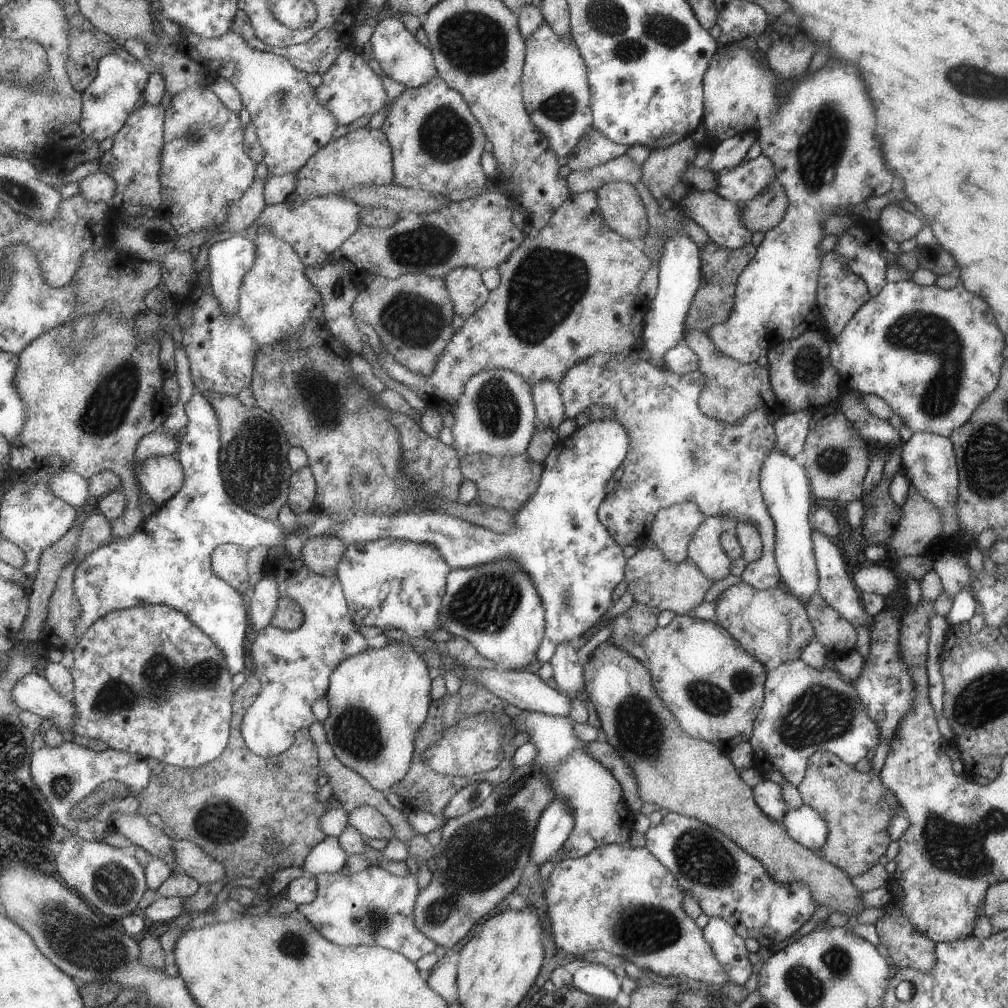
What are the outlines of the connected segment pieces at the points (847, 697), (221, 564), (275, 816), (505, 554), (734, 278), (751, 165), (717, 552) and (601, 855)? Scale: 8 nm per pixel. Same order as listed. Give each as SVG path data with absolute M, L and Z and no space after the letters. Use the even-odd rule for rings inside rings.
M795 658L779 664L779 667L766 670L765 699L758 717L754 720L753 735L748 740L753 748L753 768L758 774L777 771L786 782L797 787L806 777L806 765L816 751L829 751L850 765L865 757L865 754L880 742L879 728L862 708L855 684L850 680L842 680L831 665L821 669L819 672L801 658Z
M224 543L215 548L212 556L212 568L215 576L229 584L231 588L243 592L245 588L251 588L247 582L247 570L245 570L247 554L243 547L233 543Z
M253 674L251 676L247 676L246 680L234 690L234 708L233 708L233 718L230 720L230 738L229 742L226 744L226 749L222 752L221 755L217 756L213 762L198 767L198 768L180 768L171 764L166 764L160 762L155 769L152 770L153 778L143 790L143 792L139 792L137 794L137 798L139 798L140 803L140 816L148 817L151 814L156 814L159 816L161 821L161 830L165 832L171 839L180 840L186 839L191 840L196 846L199 848L203 848L211 858L215 858L217 862L221 862L224 868L224 875L231 878L240 878L240 877L253 877L257 880L267 880L269 876L273 876L275 872L279 870L283 870L287 867L295 867L299 868L305 863L305 859L310 853L313 851L315 847L318 846L324 839L326 839L326 835L319 830L319 818L325 814L325 806L321 806L317 800L315 800L315 792L317 792L317 784L313 782L315 778L317 778L317 748L315 748L315 744L313 744L313 740L309 738L309 734L307 734L307 728L303 728L294 738L294 743L291 744L290 748L287 748L287 751L284 751L282 754L278 756L269 756L266 758L259 758L259 756L255 756L254 753L249 752L246 748L245 742L242 740L241 736L241 721L242 717L246 714L248 708L251 707L251 704L254 703L255 698L259 695L262 686L261 682L255 677ZM267 842L279 842L281 844L281 850L279 850L279 854L269 854L267 850L265 850L265 846L267 846Z
M613 417L607 420L593 420L585 426L576 428L563 439L557 439L556 444L549 450L547 456L542 461L543 472L539 478L538 488L533 492L533 496L529 498L526 504L523 504L522 508L513 513L513 530L511 532L493 532L493 530L482 528L478 525L471 525L466 521L459 520L459 518L454 518L453 516L447 516L447 514L439 513L402 513L401 515L395 515L392 517L379 516L379 515L352 515L351 517L345 517L345 520L337 522L333 518L329 518L325 514L317 513L315 518L312 521L307 523L297 521L296 528L293 528L293 533L302 540L315 538L317 536L333 536L337 540L341 540L346 546L353 544L355 542L369 542L375 540L382 540L385 538L395 538L395 540L407 540L415 542L415 544L429 544L433 548L437 549L441 554L443 560L447 565L450 566L450 569L459 569L459 568L470 568L475 566L481 566L481 564L487 564L487 562L495 562L495 560L517 560L519 568L523 568L523 572L527 572L531 576L531 580L534 581L535 588L538 589L539 597L542 598L543 605L545 606L545 635L542 637L542 643L539 644L539 649L537 651L537 664L544 663L551 659L551 656L555 653L555 648L558 648L559 644L563 642L570 642L572 639L578 638L580 635L583 635L583 632L586 632L587 628L590 628L592 625L595 625L599 621L599 616L605 612L611 605L611 592L613 588L623 580L623 554L621 554L621 548L619 548L618 542L610 536L609 530L605 528L601 521L598 520L598 508L601 506L602 501L606 498L606 484L610 481L610 477L615 472L622 461L626 459L627 448L630 447L630 438L629 434L626 432L626 429L623 428L621 424Z
M715 242L705 243L701 248L700 272L702 282L693 296L689 311L685 316L683 324L683 338L686 340L689 330L697 330L706 333L709 328L723 324L730 318L735 306L735 290L737 288L738 277L746 269L747 264L754 259L757 249L753 244L745 244L742 248L728 250Z
M762 153L753 160L743 160L733 168L725 168L714 174L717 186L713 193L735 204L753 200L776 181L773 162Z
M711 516L699 524L690 541L687 557L709 580L721 580L729 575L730 559L719 545L719 538L725 531L733 531L736 526L733 518Z
M610 843L604 846L595 848L594 851L590 851L587 855L579 856L578 858L565 858L556 860L553 865L553 870L545 882L543 882L543 888L545 893L540 895L545 896L545 906L547 906L547 916L549 917L549 930L551 930L551 936L555 940L555 946L561 948L568 956L583 956L587 952L593 951L606 951L617 956L623 956L627 963L635 964L640 970L649 970L649 972L655 972L661 977L675 976L678 978L692 979L693 981L701 981L708 983L709 985L721 986L728 982L730 979L727 976L727 972L723 969L722 962L718 960L717 956L714 956L714 950L710 948L709 942L703 940L701 936L701 930L695 926L695 922L681 908L681 902L683 902L683 894L681 890L677 888L677 880L674 878L674 874L662 865L661 862L649 853L644 847L638 848L630 846L626 843Z

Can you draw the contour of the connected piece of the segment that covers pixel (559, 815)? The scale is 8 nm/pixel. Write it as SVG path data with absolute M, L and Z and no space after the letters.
M557 798L543 812L534 834L531 848L531 862L541 866L546 860L554 858L574 827L574 811L567 806L567 800Z

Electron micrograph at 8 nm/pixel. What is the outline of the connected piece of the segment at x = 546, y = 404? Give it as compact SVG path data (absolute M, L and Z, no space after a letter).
M543 380L533 387L533 400L537 414L535 425L538 428L551 428L557 433L557 427L565 419L561 394L558 384L553 380Z

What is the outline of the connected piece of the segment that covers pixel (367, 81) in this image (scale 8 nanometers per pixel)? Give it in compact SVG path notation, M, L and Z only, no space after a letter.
M353 48L339 52L331 67L321 75L319 86L314 89L317 100L333 114L339 126L348 126L362 116L371 118L385 105L386 93L380 78L360 55Z

